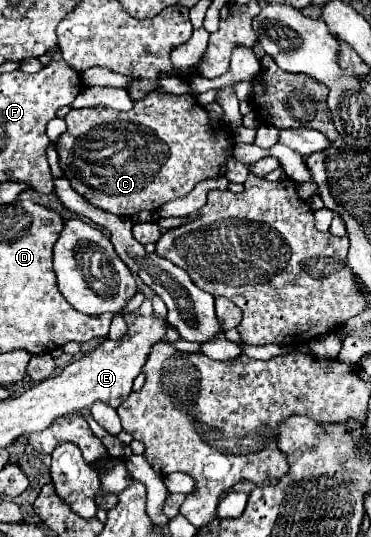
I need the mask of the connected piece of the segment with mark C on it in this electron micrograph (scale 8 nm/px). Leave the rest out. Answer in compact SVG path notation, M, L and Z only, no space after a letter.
M154 90L136 100L134 108L128 112L102 106L82 108L72 110L64 120L68 130L56 144L64 176L90 204L116 216L130 216L140 210L158 210L162 204L190 194L198 182L222 176L226 170L226 152L234 146L230 128L224 122L212 122L192 94L174 96Z

